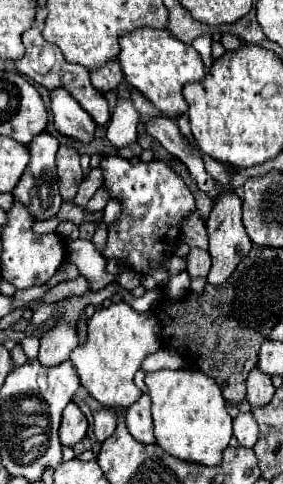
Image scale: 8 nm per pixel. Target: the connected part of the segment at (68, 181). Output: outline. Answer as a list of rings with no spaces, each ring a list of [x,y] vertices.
[[[59,146],[57,152],[57,178],[59,178],[59,192],[65,202],[71,202],[77,194],[79,184],[83,182],[83,170],[79,166],[79,154],[75,148]]]

